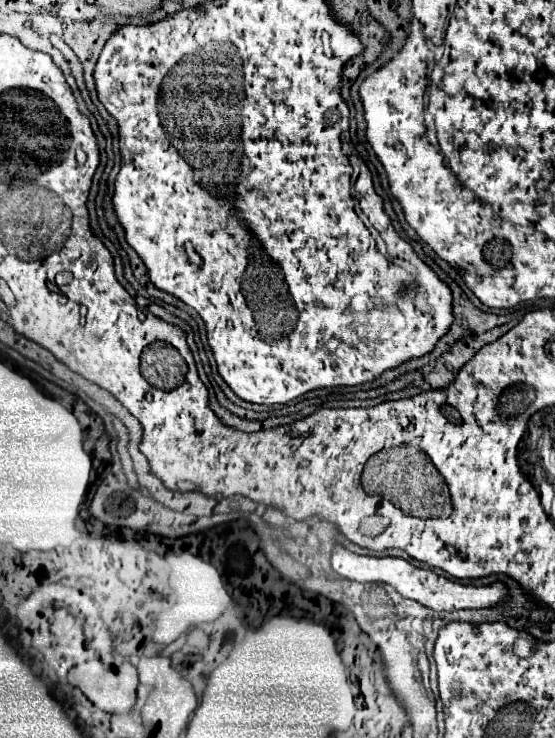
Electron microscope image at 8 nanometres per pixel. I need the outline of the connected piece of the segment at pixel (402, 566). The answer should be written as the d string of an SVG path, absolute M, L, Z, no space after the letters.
M335 546L333 556L331 556L331 564L333 570L349 580L357 580L357 582L383 582L383 584L391 584L403 598L415 600L431 610L437 612L451 612L451 610L463 610L463 608L491 608L495 606L499 600L503 600L507 596L507 588L501 582L495 582L491 586L463 586L457 584L433 570L425 570L425 568L417 568L411 562L403 560L403 558L377 558L377 556L359 556L353 554L349 550L345 550L343 546Z

